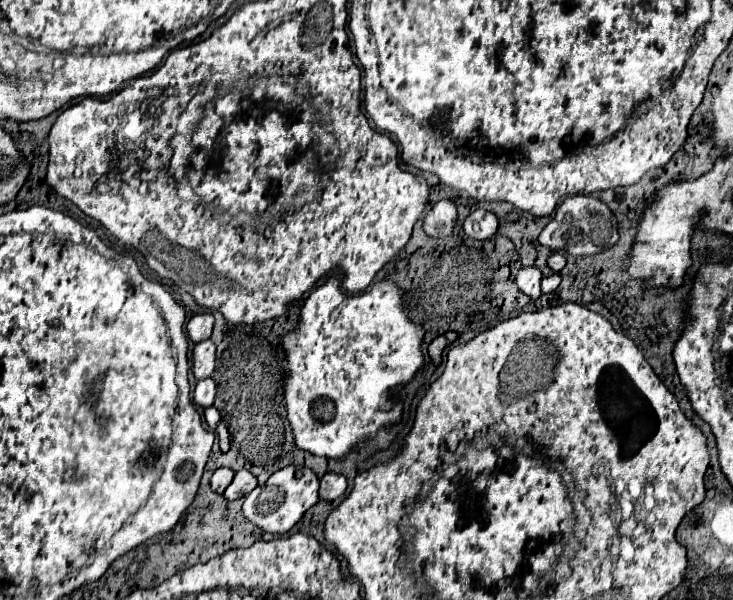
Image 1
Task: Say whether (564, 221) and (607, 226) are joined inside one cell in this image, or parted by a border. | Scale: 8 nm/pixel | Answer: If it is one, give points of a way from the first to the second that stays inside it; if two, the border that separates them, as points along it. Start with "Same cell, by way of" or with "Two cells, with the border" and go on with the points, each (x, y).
Same cell, by way of (585, 221)

